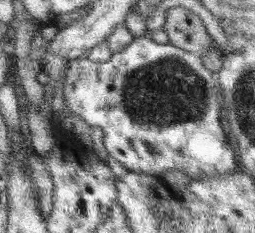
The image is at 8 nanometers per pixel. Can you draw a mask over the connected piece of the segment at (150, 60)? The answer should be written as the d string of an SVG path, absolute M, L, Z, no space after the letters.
M146 34L141 37L134 38L133 41L126 45L119 53L114 53L103 63L89 60L87 57L81 57L68 62L68 70L64 81L63 88L64 103L70 109L72 118L78 118L84 121L87 126L99 127L103 131L103 143L108 151L108 155L112 161L123 165L129 172L141 172L150 176L159 176L169 169L183 169L192 180L205 181L206 177L223 176L233 172L239 172L237 163L237 151L233 150L223 129L221 127L221 100L220 89L214 80L214 72L209 71L200 60L199 55L179 49L171 43L155 43L152 38Z

